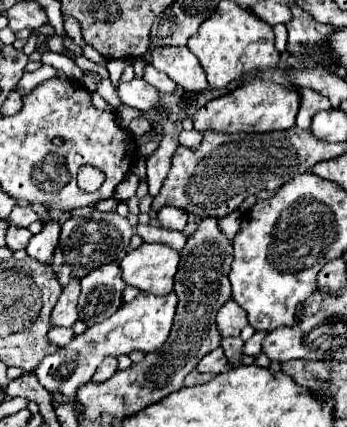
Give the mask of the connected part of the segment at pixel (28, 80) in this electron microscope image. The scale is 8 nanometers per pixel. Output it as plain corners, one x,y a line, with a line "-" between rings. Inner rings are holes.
48,67
40,69
40,71
36,71
36,73
24,73
22,79
20,79
20,83
18,83
18,87
16,87
16,91
24,95
24,93
32,91
38,83
42,83
44,79
50,79
50,77
54,77
54,71
48,69
-
44,71
48,71
48,73
44,73

